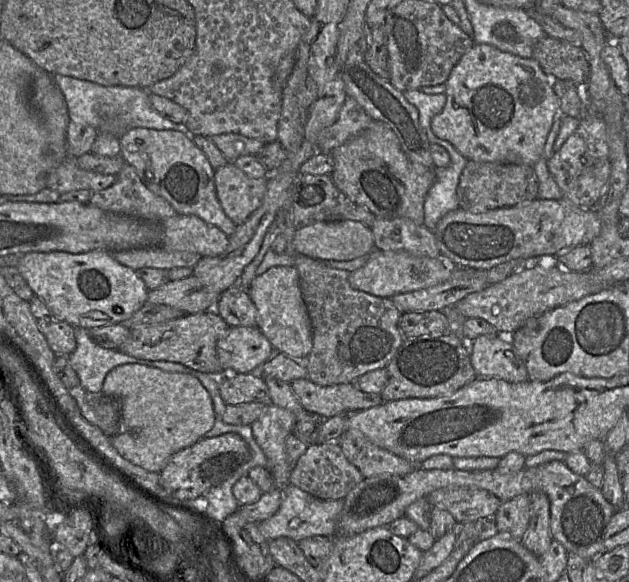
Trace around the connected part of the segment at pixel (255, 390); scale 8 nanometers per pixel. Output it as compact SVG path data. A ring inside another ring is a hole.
M224 374L220 376L219 392L226 405L244 403L272 404L264 378L257 374Z

